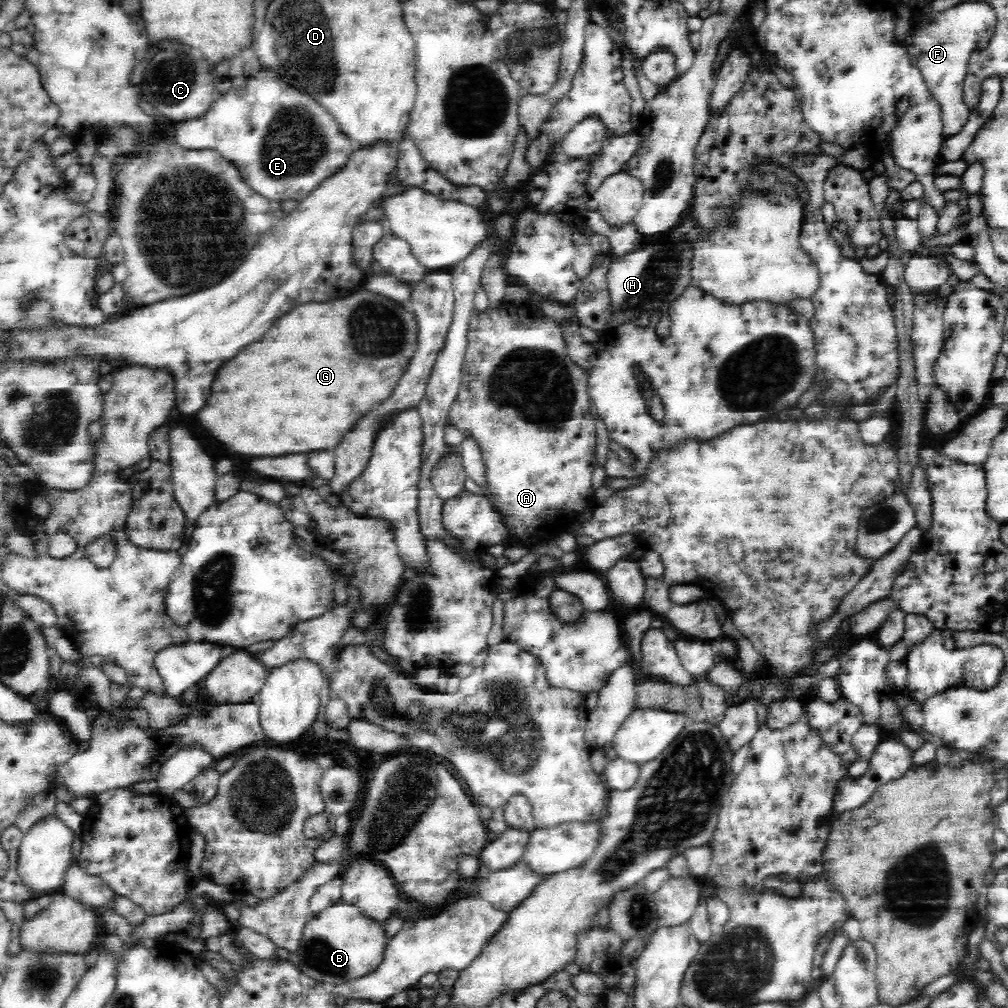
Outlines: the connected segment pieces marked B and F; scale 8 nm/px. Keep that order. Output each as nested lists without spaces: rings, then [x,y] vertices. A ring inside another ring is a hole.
[[[338,903],[334,906],[325,908],[322,912],[313,916],[312,920],[305,923],[303,936],[300,939],[299,947],[296,950],[300,959],[298,962],[299,969],[312,977],[314,980],[325,984],[326,986],[334,986],[344,981],[354,980],[359,976],[364,976],[372,972],[383,959],[387,942],[386,935],[382,924],[378,924],[369,918],[366,918],[359,908],[351,904]]]
[[[968,2],[958,4],[944,12],[932,10],[932,16],[920,18],[911,14],[918,36],[912,38],[912,60],[922,70],[924,80],[934,100],[941,106],[944,136],[951,137],[962,130],[969,115],[969,108],[963,101],[963,82],[966,78],[968,56],[989,43],[997,23],[997,16],[988,3]]]

